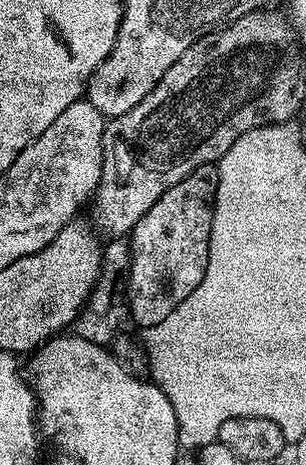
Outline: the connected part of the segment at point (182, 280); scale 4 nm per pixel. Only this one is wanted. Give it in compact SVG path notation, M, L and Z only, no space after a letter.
M201 165L187 179L175 183L175 187L167 190L157 200L155 207L135 223L132 233L128 234L129 268L127 270L127 296L129 299L128 316L142 330L155 327L155 323L163 323L199 283L203 283L203 271L207 271L209 258L209 240L211 239L211 219L213 208L217 202L217 166Z

